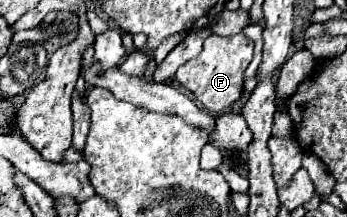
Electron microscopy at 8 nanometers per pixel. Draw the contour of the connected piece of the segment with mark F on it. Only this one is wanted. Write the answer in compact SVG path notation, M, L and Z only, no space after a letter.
M209 35L199 57L181 66L174 78L205 107L209 113L225 113L243 93L243 71L253 59L253 41L245 35Z

